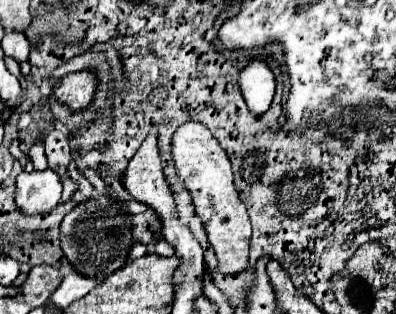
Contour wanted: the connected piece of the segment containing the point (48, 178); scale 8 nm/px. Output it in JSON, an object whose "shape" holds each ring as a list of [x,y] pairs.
{"shape":[[[54,170],[20,172],[16,178],[16,204],[26,214],[50,212],[62,196],[62,182]]]}

